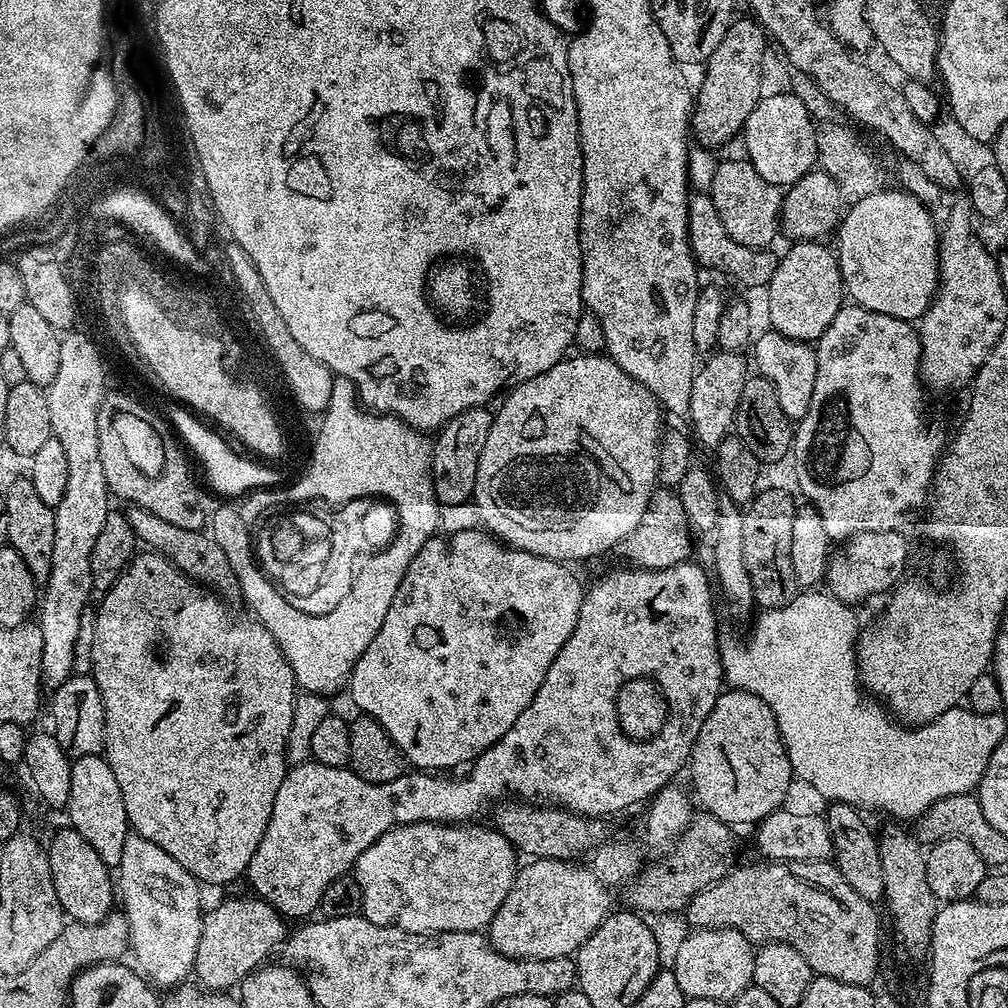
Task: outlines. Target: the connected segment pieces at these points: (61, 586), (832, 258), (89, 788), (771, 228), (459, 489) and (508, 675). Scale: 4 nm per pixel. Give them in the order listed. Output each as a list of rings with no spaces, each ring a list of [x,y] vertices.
[[[69,331],[61,339],[58,374],[54,374],[54,382],[46,388],[52,435],[55,440],[62,442],[62,450],[66,450],[66,494],[62,494],[62,498],[54,505],[54,558],[50,566],[50,578],[48,583],[43,585],[42,599],[38,604],[38,623],[42,630],[43,683],[49,686],[66,682],[68,677],[73,675],[80,616],[89,607],[88,595],[93,595],[94,592],[90,574],[90,554],[94,550],[94,541],[102,531],[102,526],[106,526],[106,518],[110,511],[110,493],[98,454],[98,410],[101,400],[106,395],[106,371],[100,366],[100,360],[97,360],[92,344],[85,339],[87,331],[76,331]]]
[[[815,240],[796,242],[785,256],[779,257],[774,278],[770,278],[766,285],[771,331],[781,332],[786,338],[815,342],[824,333],[826,326],[834,322],[845,303],[846,289],[839,259],[835,251],[826,245]]]
[[[103,755],[77,756],[72,761],[70,770],[70,798],[66,809],[67,823],[94,850],[98,850],[98,858],[109,866],[122,862],[123,843],[130,833],[126,806],[122,802],[122,790],[118,790],[118,778],[114,778],[114,770],[110,770],[108,761]]]
[[[721,159],[714,170],[714,182],[710,193],[714,202],[714,210],[718,210],[720,224],[734,238],[734,242],[742,242],[742,246],[767,249],[775,238],[780,227],[780,205],[784,202],[781,185],[766,182],[758,170],[748,163],[747,159]]]
[[[487,407],[471,408],[449,420],[435,433],[432,444],[432,485],[436,500],[445,509],[469,503],[474,490],[474,478],[478,474],[478,458],[482,446],[486,446],[486,434],[490,434],[493,413]]]
[[[464,528],[454,533],[449,540],[443,534],[431,536],[422,550],[414,554],[414,562],[410,562],[394,594],[394,602],[390,602],[390,610],[386,610],[386,618],[382,618],[382,626],[376,631],[374,642],[366,646],[362,658],[358,658],[352,671],[350,689],[361,713],[377,720],[384,727],[386,734],[390,734],[392,741],[400,747],[405,761],[416,770],[456,770],[459,764],[471,765],[486,749],[494,746],[494,742],[498,742],[502,734],[510,730],[510,726],[514,726],[518,714],[522,714],[522,710],[534,702],[534,694],[538,694],[538,686],[542,686],[542,678],[546,678],[550,662],[558,658],[558,650],[566,646],[566,638],[574,634],[574,626],[586,595],[585,589],[580,589],[579,578],[568,569],[571,567],[567,563],[522,552],[497,540],[487,531],[476,528]]]

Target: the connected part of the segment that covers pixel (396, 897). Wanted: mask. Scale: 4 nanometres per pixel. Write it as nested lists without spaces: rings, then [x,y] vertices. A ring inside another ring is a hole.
[[[430,822],[399,824],[398,827],[390,829],[386,834],[382,834],[382,838],[378,838],[378,842],[374,842],[374,846],[367,848],[356,859],[354,875],[358,886],[362,890],[362,915],[365,920],[374,922],[378,926],[401,928],[407,932],[480,932],[487,929],[489,922],[492,921],[494,914],[498,910],[498,906],[502,906],[506,894],[516,880],[518,871],[516,859],[518,859],[518,853],[513,848],[512,843],[500,832],[497,832],[495,827],[488,826],[488,828],[483,828],[480,822],[465,822],[462,824],[431,824]]]

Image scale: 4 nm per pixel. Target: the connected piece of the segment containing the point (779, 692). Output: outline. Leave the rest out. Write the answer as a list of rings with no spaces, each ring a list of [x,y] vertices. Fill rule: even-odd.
[[[804,590],[791,600],[786,606],[781,608],[771,609],[770,614],[760,614],[756,620],[756,625],[752,628],[752,640],[748,640],[743,644],[740,640],[727,640],[725,639],[720,646],[720,661],[724,667],[725,681],[733,689],[741,692],[749,692],[754,694],[758,698],[762,698],[762,702],[766,702],[766,706],[770,706],[770,710],[774,710],[774,718],[778,722],[778,730],[780,731],[780,737],[784,739],[784,745],[788,751],[788,757],[790,758],[790,766],[792,767],[795,779],[797,781],[805,780],[814,791],[820,796],[825,796],[828,802],[835,802],[837,804],[853,804],[855,808],[861,810],[867,810],[867,808],[881,808],[884,812],[889,812],[889,817],[899,818],[901,821],[910,822],[910,812],[918,818],[918,810],[925,812],[927,808],[932,808],[936,802],[940,799],[934,798],[932,801],[932,770],[938,770],[938,766],[920,766],[920,768],[902,768],[902,758],[906,756],[906,762],[910,762],[910,766],[914,766],[912,762],[924,762],[924,756],[930,756],[930,760],[936,760],[936,756],[948,756],[950,764],[948,766],[942,766],[942,770],[948,768],[948,776],[962,776],[962,766],[960,762],[952,764],[952,760],[966,760],[968,764],[968,785],[974,788],[979,785],[982,774],[986,770],[986,766],[990,762],[990,758],[994,754],[994,742],[1002,743],[1005,738],[992,738],[988,742],[964,742],[964,738],[960,738],[960,734],[956,734],[952,730],[952,724],[948,718],[941,718],[932,720],[929,724],[922,724],[919,726],[905,726],[903,723],[897,722],[875,699],[869,698],[867,695],[860,696],[862,693],[862,685],[860,682],[860,673],[856,671],[856,642],[858,639],[858,627],[856,628],[856,612],[857,609],[851,604],[843,604],[841,600],[837,600],[835,596],[829,594],[824,590]],[[908,782],[912,782],[912,786],[916,786],[916,790],[922,790],[922,792],[930,792],[928,794],[904,794],[902,790],[908,790]]]

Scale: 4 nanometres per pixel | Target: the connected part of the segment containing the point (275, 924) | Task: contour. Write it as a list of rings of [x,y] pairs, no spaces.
[[[251,898],[252,900],[224,900],[217,908],[210,907],[203,917],[201,926],[201,938],[198,940],[197,956],[194,969],[194,976],[203,987],[209,990],[232,990],[239,985],[245,976],[255,972],[269,959],[272,951],[277,951],[278,946],[283,945],[286,939],[284,932],[285,917],[274,910],[262,899]]]

